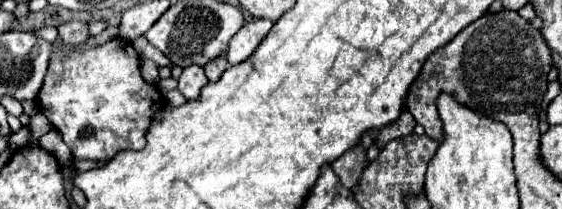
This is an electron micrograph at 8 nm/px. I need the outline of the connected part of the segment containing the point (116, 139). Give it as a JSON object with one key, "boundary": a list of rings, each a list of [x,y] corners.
{"boundary":[[[66,21],[58,25],[60,47],[52,45],[52,59],[44,77],[44,85],[36,97],[40,113],[48,117],[48,121],[60,131],[64,143],[72,149],[76,159],[92,159],[98,163],[110,161],[120,151],[138,151],[146,145],[146,131],[150,127],[152,115],[164,105],[164,99],[156,85],[150,85],[140,75],[140,57],[136,55],[132,43],[116,37],[96,49],[86,51],[70,51],[70,47],[78,47],[90,39],[88,25],[84,21]]]}

